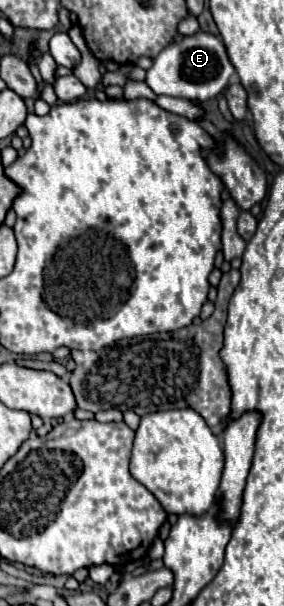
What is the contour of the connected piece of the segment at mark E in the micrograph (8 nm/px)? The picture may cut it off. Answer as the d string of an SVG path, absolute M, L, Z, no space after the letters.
M198 31L196 35L184 37L180 43L168 45L160 53L158 59L154 59L154 65L146 73L146 83L156 95L206 101L216 97L222 89L228 87L232 73L234 73L234 67L228 59L222 39L212 33Z

